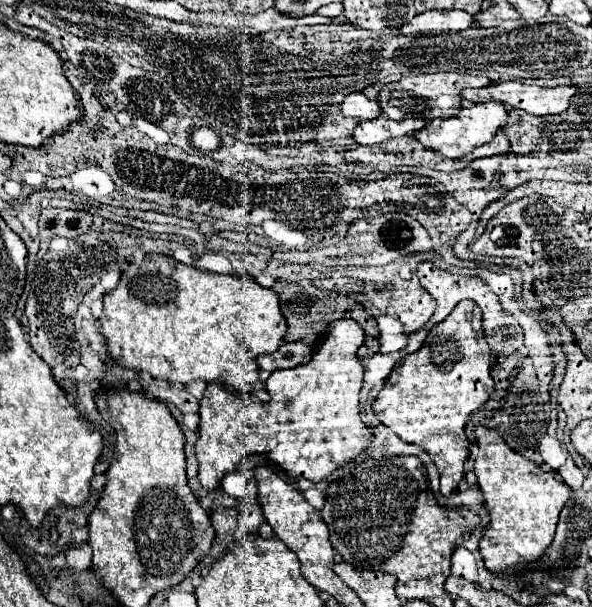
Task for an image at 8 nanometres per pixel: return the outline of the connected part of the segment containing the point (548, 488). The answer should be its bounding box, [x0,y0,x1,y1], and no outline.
[474,427,572,573]

